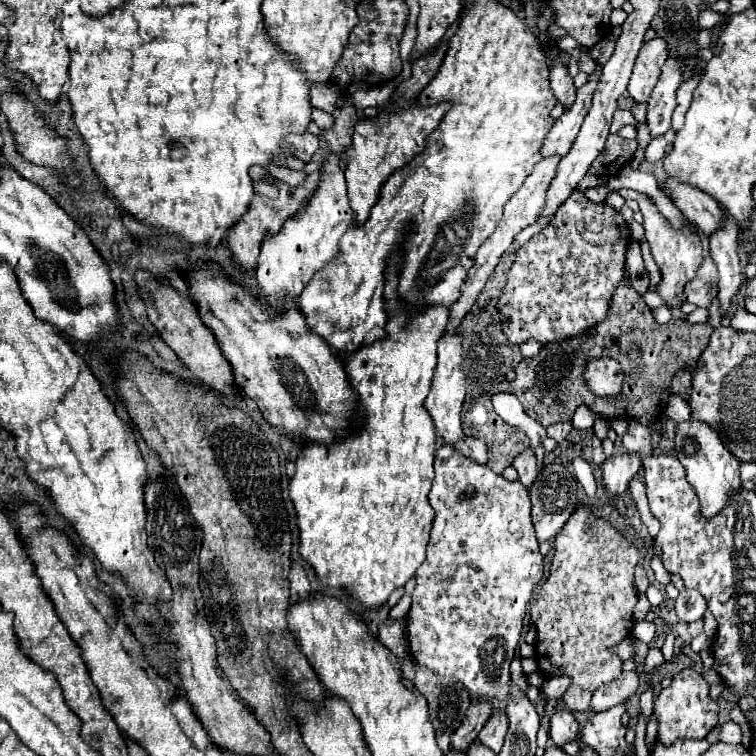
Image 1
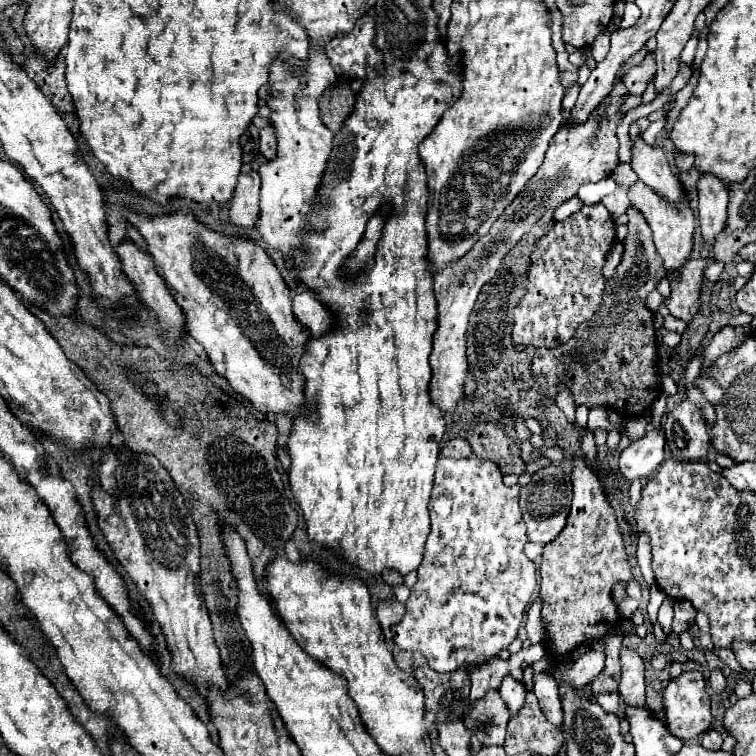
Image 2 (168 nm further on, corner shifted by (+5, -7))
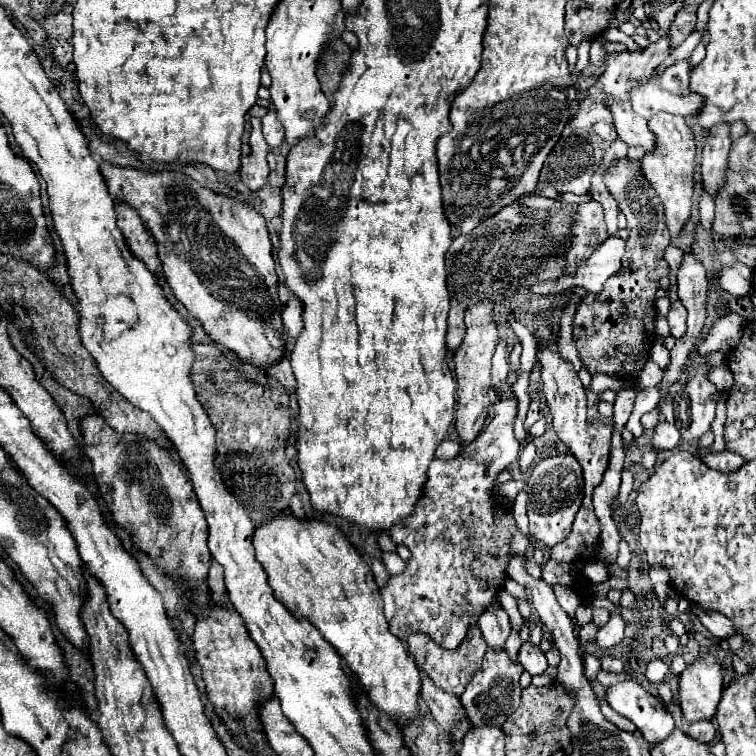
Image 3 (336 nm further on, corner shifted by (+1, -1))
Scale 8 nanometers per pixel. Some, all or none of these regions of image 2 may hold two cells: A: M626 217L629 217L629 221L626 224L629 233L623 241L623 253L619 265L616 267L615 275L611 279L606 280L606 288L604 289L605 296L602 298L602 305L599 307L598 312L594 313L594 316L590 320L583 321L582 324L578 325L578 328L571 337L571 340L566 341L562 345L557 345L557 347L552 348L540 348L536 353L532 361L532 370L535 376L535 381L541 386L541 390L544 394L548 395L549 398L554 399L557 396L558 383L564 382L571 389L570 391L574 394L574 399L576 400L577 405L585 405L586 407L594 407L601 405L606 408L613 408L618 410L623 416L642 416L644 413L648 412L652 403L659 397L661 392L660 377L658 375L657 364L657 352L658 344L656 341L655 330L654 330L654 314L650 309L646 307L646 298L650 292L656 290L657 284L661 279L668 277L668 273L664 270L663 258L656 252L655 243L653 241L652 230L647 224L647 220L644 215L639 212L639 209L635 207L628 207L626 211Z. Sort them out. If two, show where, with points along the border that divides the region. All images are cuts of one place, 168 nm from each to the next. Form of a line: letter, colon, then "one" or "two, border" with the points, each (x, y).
A: one

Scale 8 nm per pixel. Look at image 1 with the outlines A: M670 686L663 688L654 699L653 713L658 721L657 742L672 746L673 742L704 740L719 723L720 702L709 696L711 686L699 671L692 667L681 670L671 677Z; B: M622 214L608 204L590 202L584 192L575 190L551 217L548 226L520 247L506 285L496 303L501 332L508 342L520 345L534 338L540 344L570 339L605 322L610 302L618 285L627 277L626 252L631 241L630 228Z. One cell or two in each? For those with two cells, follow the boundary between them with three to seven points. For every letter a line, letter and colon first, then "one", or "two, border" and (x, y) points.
A: one
B: one

